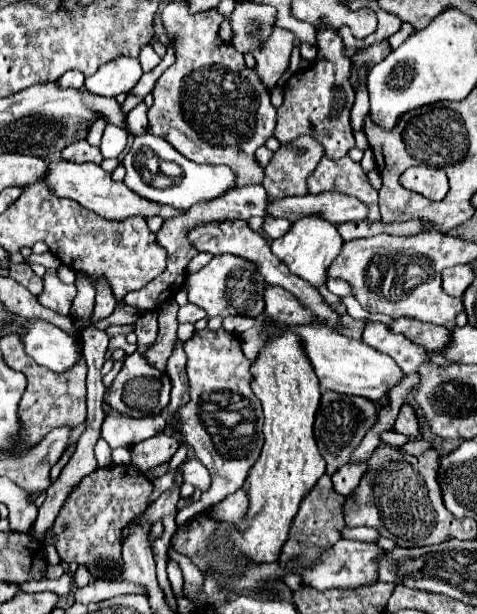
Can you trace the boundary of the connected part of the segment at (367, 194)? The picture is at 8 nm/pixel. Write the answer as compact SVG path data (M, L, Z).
M349 156L339 160L323 158L313 170L313 174L309 176L307 192L309 194L341 192L341 194L355 196L369 208L367 220L371 222L381 220L379 206L377 206L377 190L369 186L367 174L363 172L361 164L353 162Z

